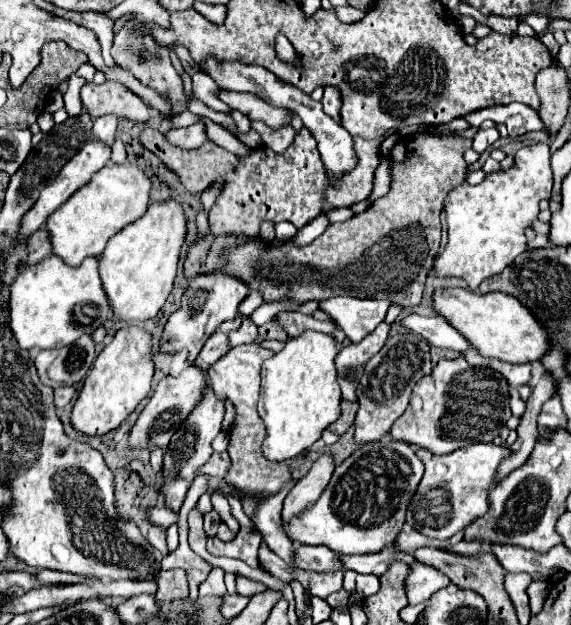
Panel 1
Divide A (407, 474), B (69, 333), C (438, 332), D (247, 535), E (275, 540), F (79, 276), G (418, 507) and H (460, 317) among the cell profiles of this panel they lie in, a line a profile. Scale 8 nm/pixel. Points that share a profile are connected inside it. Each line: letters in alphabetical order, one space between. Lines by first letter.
A
B F
C
D
E
G
H

